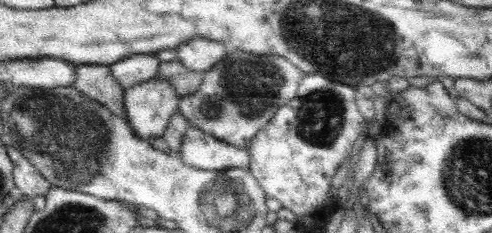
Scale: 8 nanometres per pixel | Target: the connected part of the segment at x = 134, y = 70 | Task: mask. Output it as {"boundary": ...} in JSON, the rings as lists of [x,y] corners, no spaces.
{"boundary":[[[143,53],[112,62],[108,67],[112,78],[125,90],[153,79],[160,62],[156,53]]]}

